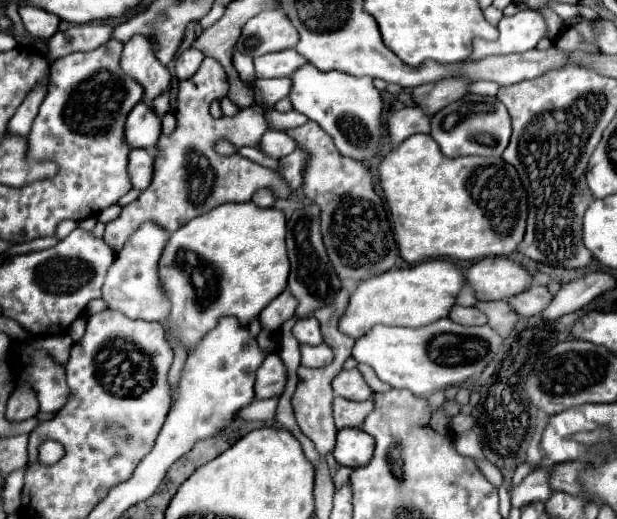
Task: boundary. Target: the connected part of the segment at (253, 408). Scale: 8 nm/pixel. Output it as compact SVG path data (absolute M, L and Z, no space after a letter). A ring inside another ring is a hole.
M269 398L269 400L253 400L251 406L243 408L237 418L245 420L269 420L275 418L275 408L277 408L279 398Z

